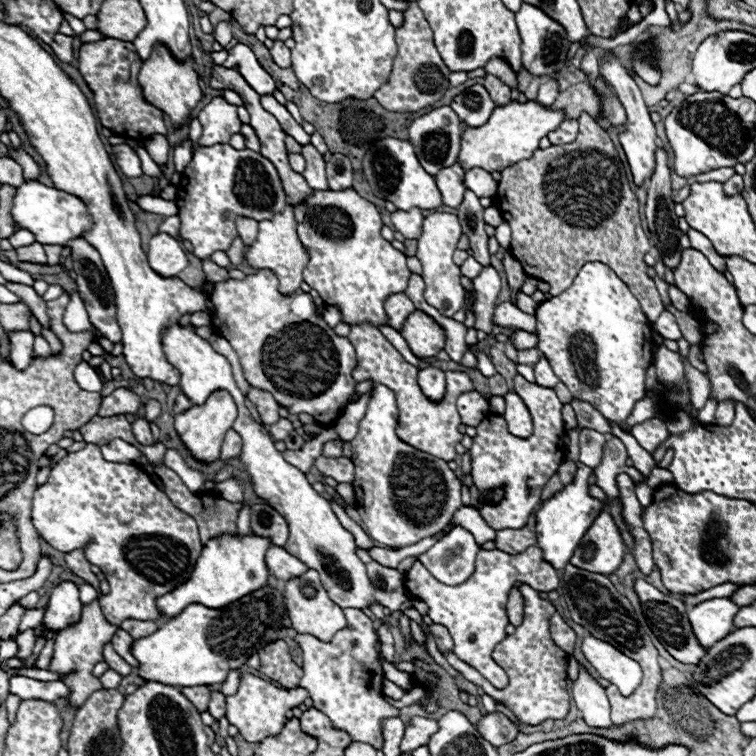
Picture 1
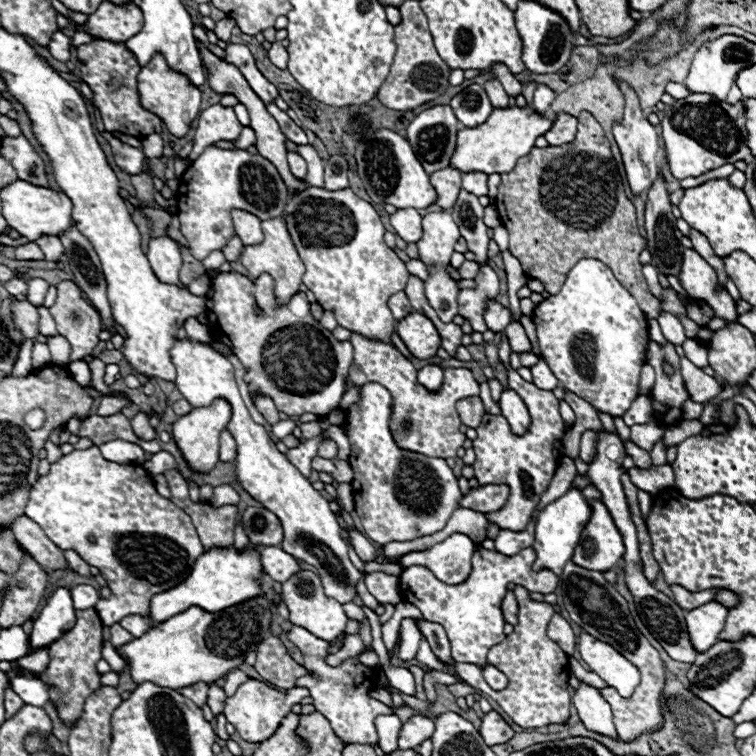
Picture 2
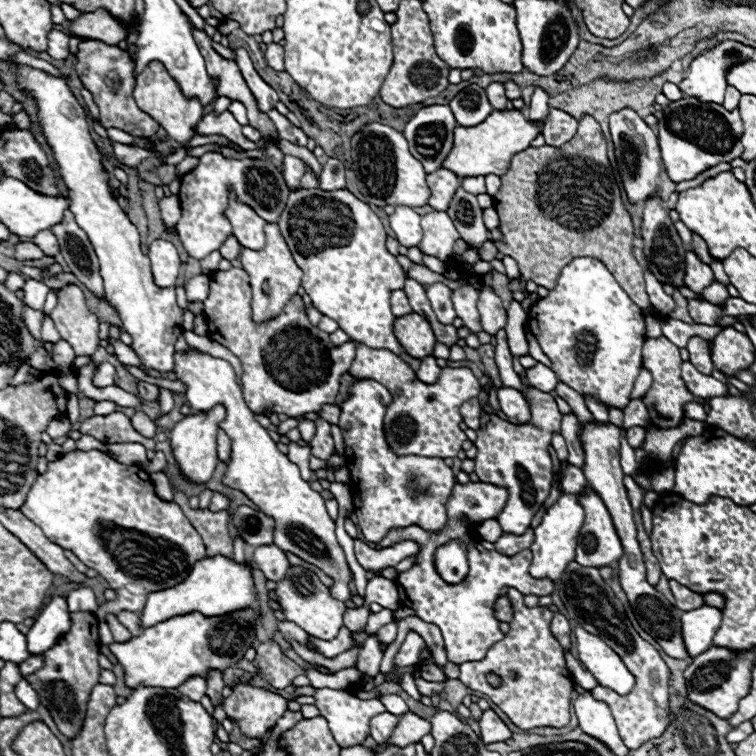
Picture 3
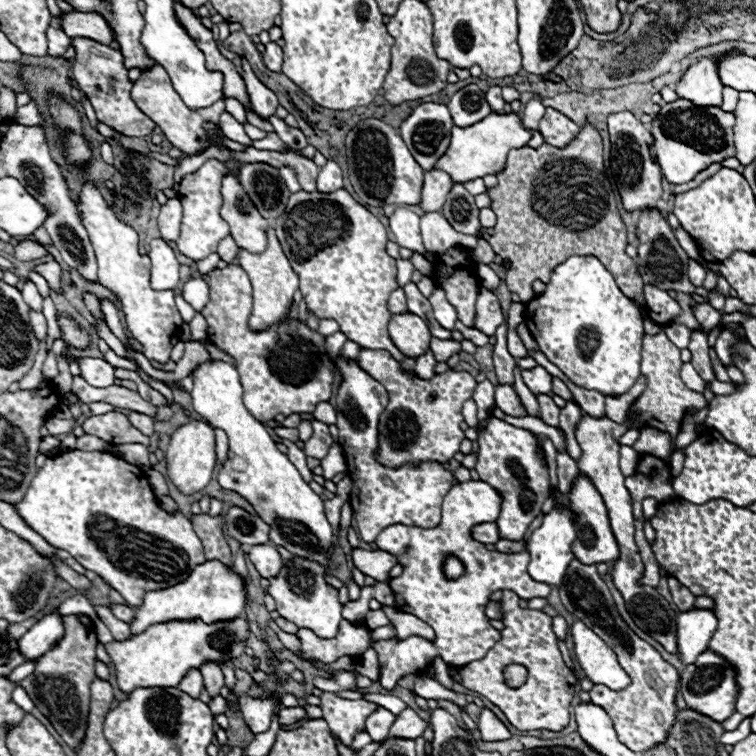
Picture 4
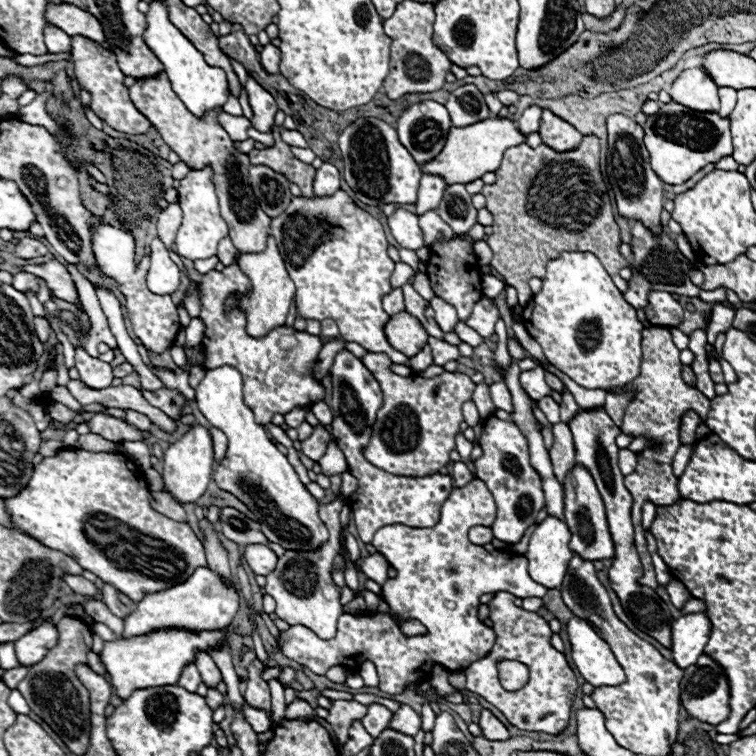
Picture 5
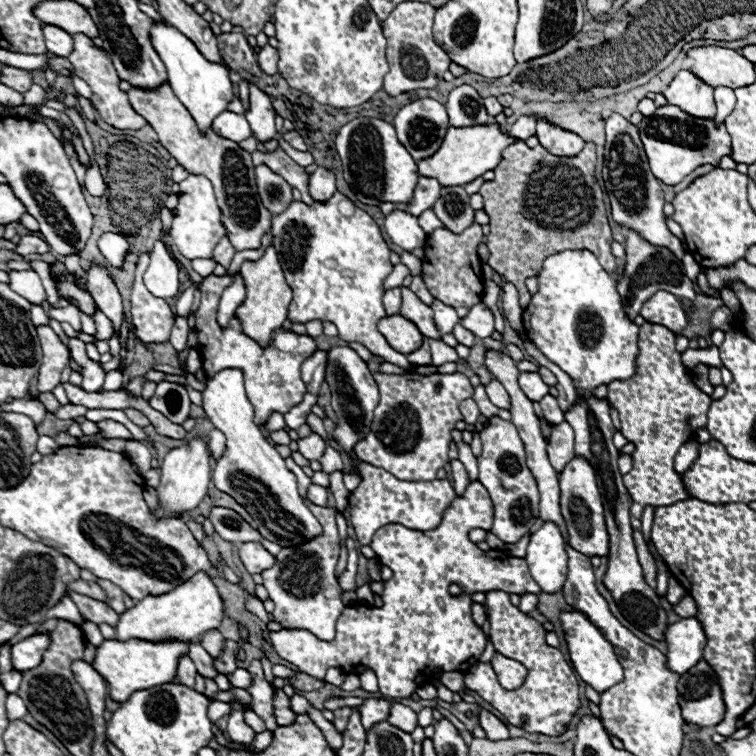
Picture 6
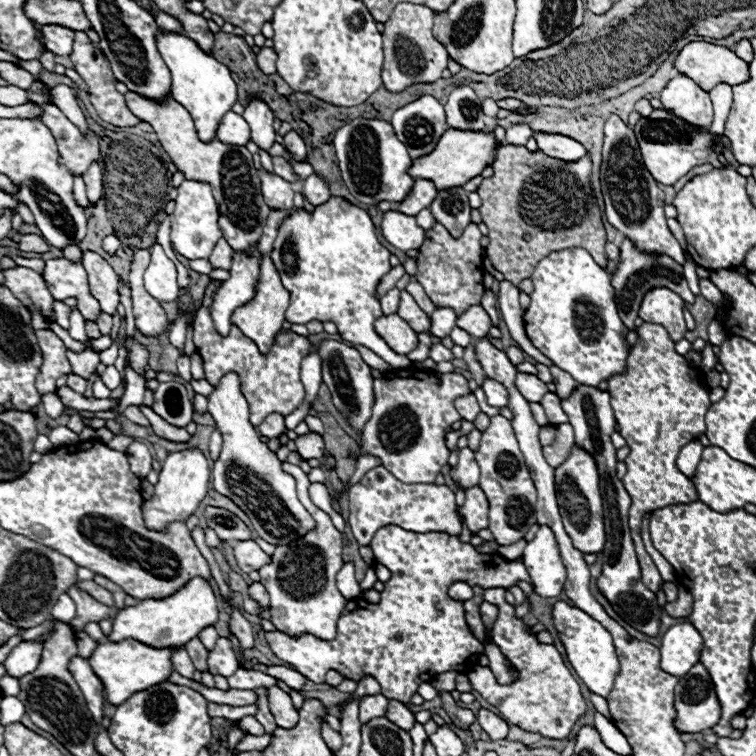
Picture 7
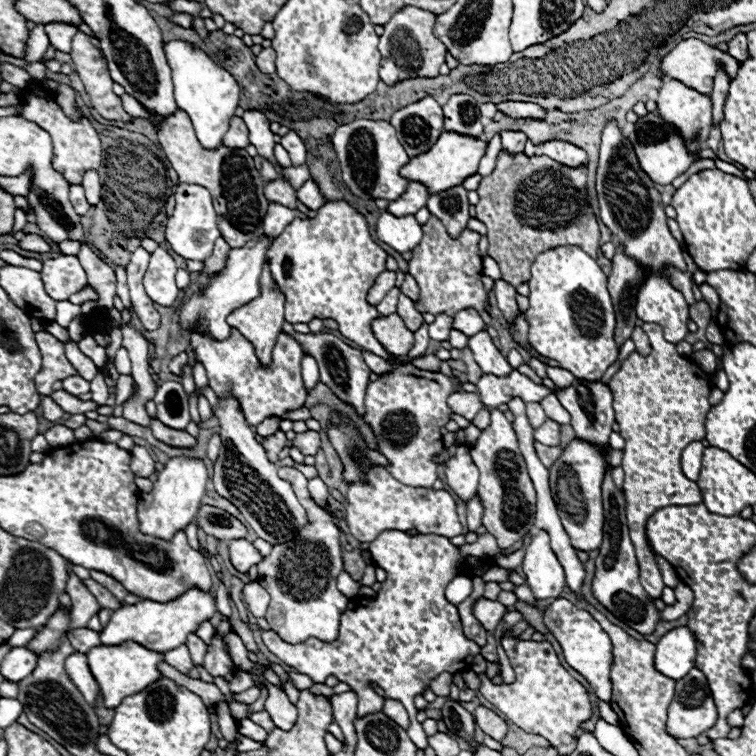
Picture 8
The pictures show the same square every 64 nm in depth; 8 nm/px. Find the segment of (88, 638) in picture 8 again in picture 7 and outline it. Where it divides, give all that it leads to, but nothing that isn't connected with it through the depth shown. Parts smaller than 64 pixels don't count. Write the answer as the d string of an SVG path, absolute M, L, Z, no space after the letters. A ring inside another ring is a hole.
M78 632L78 650L80 650L80 656L82 658L90 658L96 646L98 646L98 642L94 642L88 634Z

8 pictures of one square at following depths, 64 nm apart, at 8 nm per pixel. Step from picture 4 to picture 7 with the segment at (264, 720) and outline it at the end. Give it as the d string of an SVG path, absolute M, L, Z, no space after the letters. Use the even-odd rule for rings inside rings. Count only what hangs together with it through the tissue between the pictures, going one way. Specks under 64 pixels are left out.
M244 716L238 724L240 724L240 728L242 728L246 734L252 734L252 736L262 736L262 734L264 734L262 724L260 724L254 716Z

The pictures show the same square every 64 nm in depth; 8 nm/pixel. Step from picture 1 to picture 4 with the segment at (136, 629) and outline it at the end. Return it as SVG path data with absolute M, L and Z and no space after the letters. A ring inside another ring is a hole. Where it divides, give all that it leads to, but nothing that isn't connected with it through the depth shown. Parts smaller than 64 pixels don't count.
M112 604L110 608L112 608L114 616L116 616L118 620L126 622L126 624L130 624L130 622L134 620L134 616L136 616L136 612L134 612L132 608L128 608L128 606L122 606L122 604Z

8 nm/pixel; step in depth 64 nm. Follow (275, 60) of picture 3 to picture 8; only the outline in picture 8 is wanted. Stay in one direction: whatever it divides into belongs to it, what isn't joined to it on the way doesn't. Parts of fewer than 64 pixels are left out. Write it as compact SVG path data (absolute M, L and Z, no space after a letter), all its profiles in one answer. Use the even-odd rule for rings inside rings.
M262 48L262 52L256 56L256 64L264 74L274 74L276 72L274 60L276 60L276 52L272 48Z

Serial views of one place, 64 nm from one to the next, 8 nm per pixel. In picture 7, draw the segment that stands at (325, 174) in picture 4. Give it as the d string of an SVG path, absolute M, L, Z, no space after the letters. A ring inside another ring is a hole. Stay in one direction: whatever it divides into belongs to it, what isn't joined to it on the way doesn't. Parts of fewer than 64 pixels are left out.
M314 172L314 174L310 174L310 176L304 180L304 184L302 184L302 194L304 194L314 206L318 206L318 204L322 204L322 202L326 202L326 200L330 198L330 186L328 186L328 182L326 182L318 172Z

